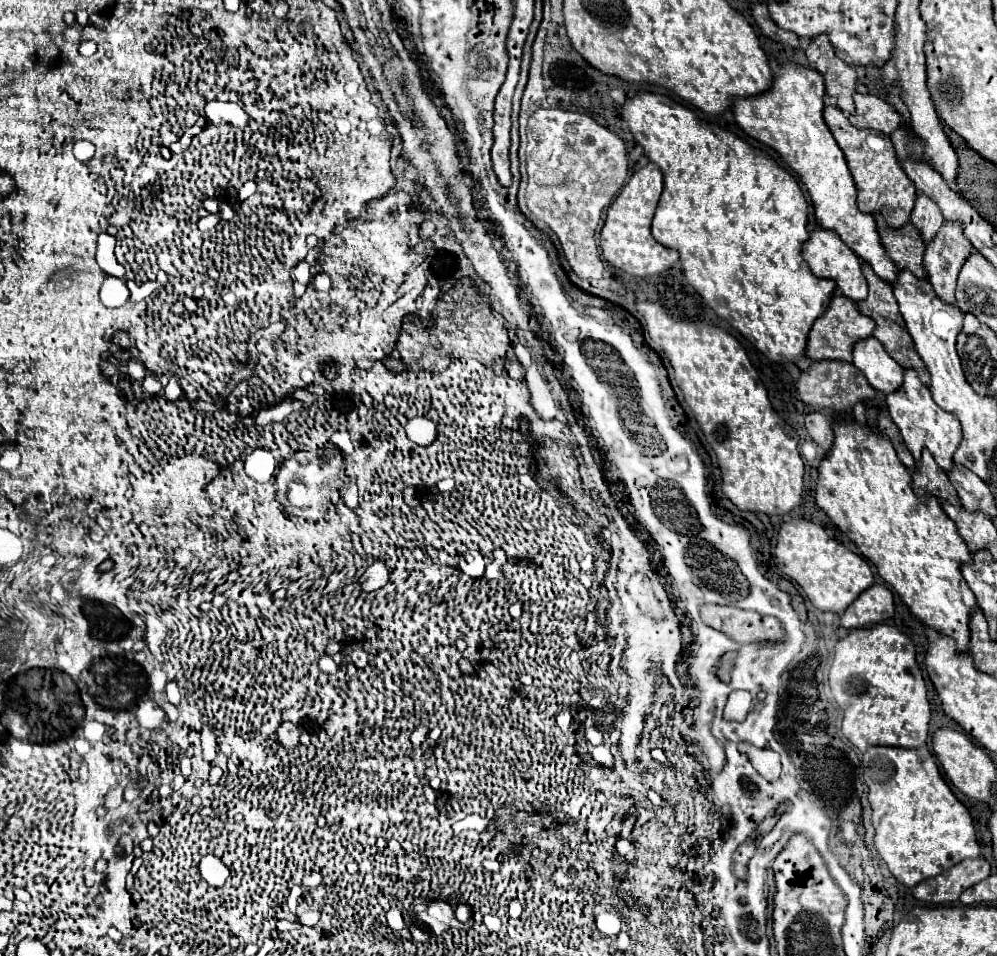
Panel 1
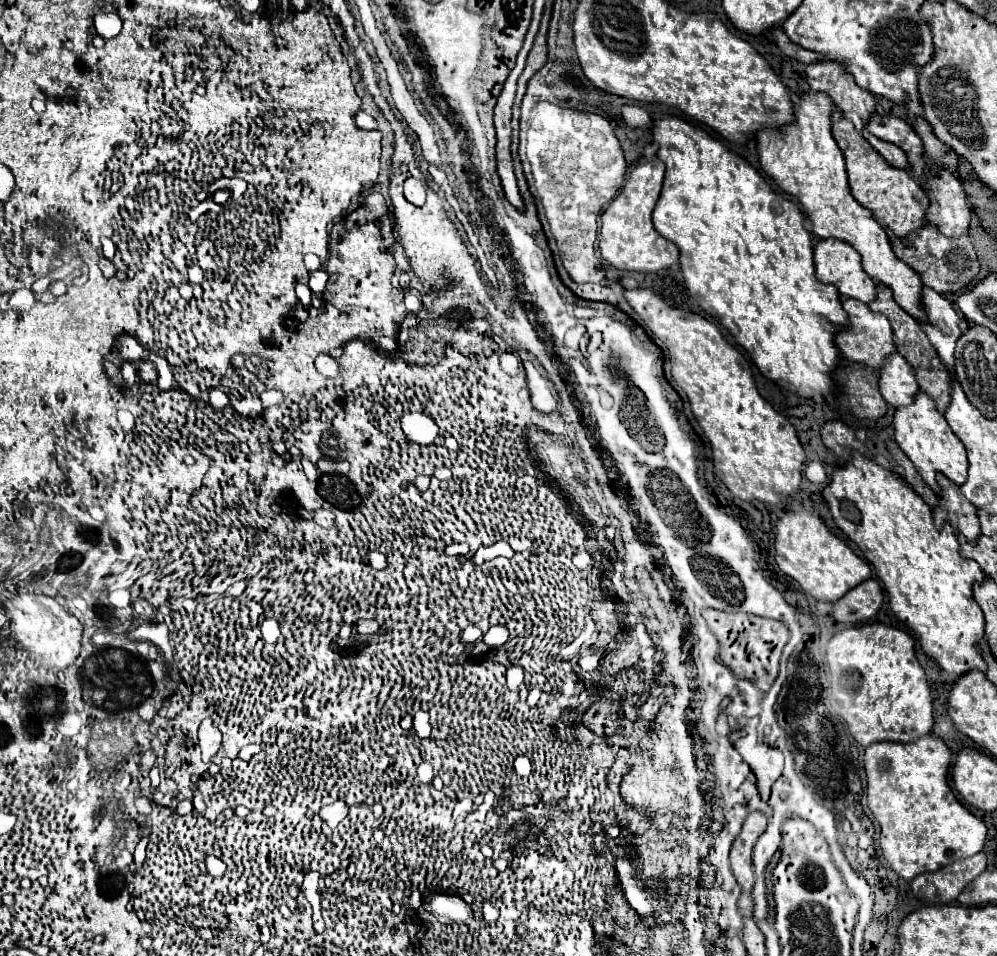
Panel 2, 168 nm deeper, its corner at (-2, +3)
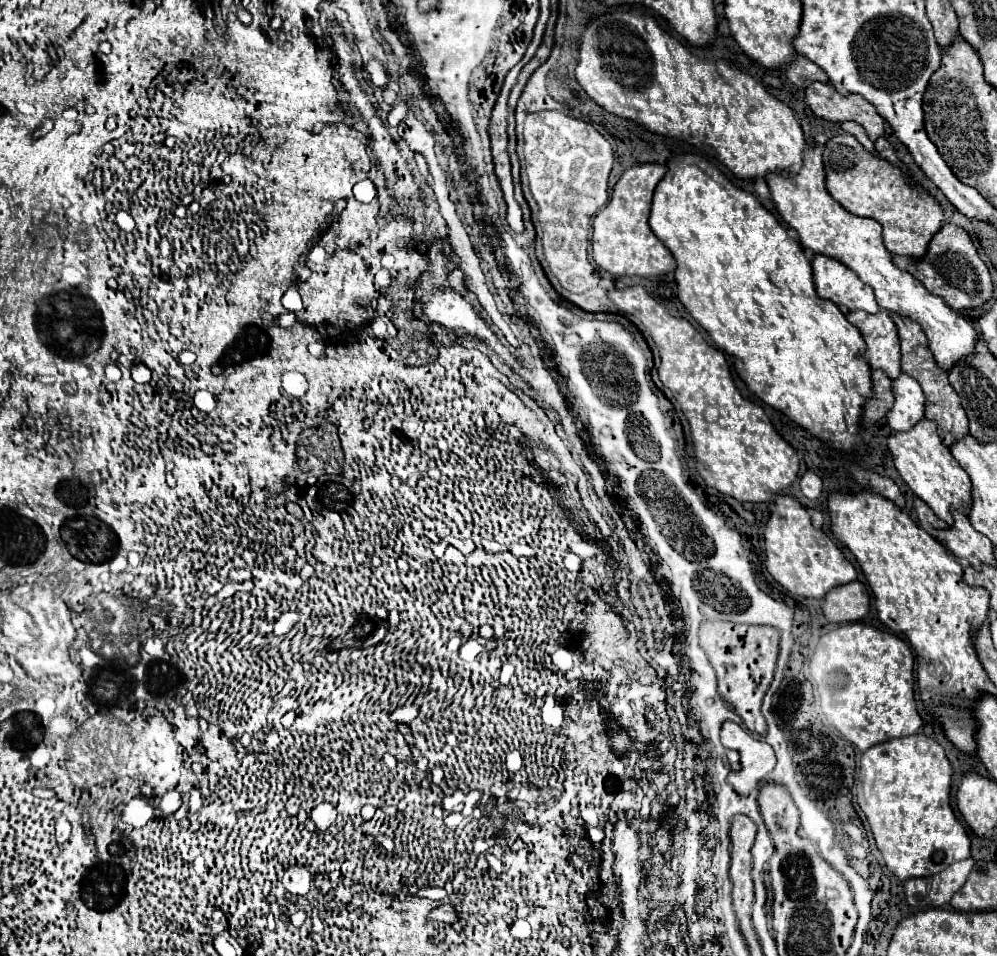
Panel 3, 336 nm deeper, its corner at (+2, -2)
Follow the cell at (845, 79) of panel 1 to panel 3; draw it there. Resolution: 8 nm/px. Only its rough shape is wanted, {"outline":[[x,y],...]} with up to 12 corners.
{"outline":[[812,83],[806,105],[814,115],[856,121],[870,141],[884,135],[884,119],[860,95],[840,95]]}

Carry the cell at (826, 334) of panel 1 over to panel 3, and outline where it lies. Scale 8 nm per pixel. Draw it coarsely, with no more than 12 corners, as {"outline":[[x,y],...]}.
{"outline":[[850,311],[868,345],[866,359],[896,379],[900,339],[886,311]]}

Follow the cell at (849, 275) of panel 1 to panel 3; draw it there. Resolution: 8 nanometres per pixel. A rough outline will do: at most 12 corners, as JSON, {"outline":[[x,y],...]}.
{"outline":[[826,255],[812,261],[816,291],[846,309],[878,313],[874,291]]}

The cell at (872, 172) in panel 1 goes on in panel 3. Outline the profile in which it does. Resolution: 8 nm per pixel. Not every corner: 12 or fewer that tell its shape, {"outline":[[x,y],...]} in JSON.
{"outline":[[842,133],[824,147],[828,193],[876,219],[884,245],[922,257],[940,203]]}

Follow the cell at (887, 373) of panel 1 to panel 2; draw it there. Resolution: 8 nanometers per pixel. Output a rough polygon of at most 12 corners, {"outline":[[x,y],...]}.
{"outline":[[898,352],[878,368],[880,392],[898,408],[914,400],[914,370]]}

